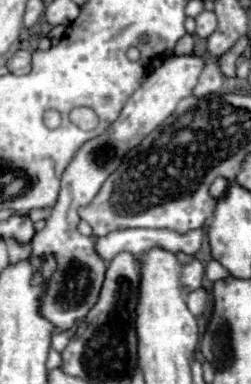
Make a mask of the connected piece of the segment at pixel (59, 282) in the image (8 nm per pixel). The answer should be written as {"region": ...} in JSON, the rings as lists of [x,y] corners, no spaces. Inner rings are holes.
{"region":[[[170,55],[164,59],[160,67],[156,67],[142,87],[128,99],[120,117],[104,135],[90,139],[84,147],[78,149],[72,163],[66,167],[62,175],[62,189],[58,195],[58,203],[52,209],[46,227],[38,231],[32,239],[32,261],[38,265],[38,257],[42,253],[54,253],[58,261],[56,275],[48,281],[46,295],[44,295],[44,317],[56,329],[68,329],[74,325],[76,319],[84,317],[98,301],[98,293],[104,281],[106,263],[96,255],[94,241],[78,233],[80,215],[78,209],[86,207],[96,193],[100,191],[102,183],[108,179],[110,173],[116,171],[122,157],[134,149],[146,135],[150,135],[160,123],[164,123],[172,111],[176,109],[178,101],[190,97],[198,83],[198,77],[204,69],[204,57],[200,55]]]}

